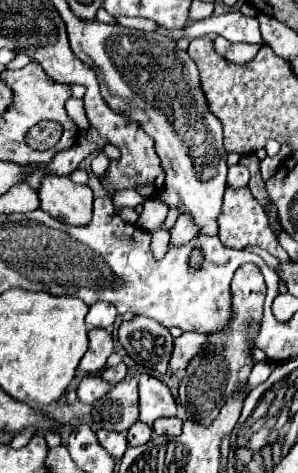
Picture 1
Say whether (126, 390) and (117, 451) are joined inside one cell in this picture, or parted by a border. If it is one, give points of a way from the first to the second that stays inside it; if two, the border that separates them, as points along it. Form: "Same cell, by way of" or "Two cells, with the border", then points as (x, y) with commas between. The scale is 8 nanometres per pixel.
Two cells, with the border (96, 429), (103, 428), (107, 431), (125, 433)

